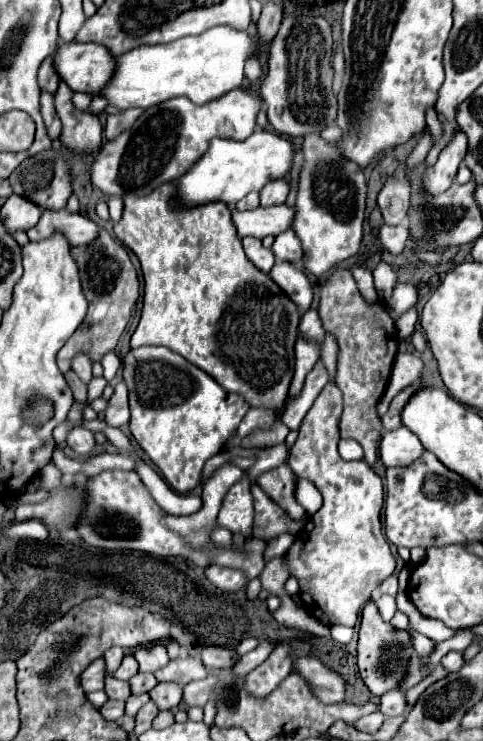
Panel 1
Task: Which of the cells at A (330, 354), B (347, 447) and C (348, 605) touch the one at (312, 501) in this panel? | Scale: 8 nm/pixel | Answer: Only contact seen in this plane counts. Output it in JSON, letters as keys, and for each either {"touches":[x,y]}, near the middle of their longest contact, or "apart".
{"A":"apart","B":"apart","C":{"touches":[318,491]}}

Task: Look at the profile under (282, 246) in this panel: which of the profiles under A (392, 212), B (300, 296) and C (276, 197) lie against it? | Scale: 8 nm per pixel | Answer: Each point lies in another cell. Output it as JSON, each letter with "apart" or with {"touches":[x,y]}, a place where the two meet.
{"A":"apart","B":{"touches":[288,261]},"C":"apart"}

